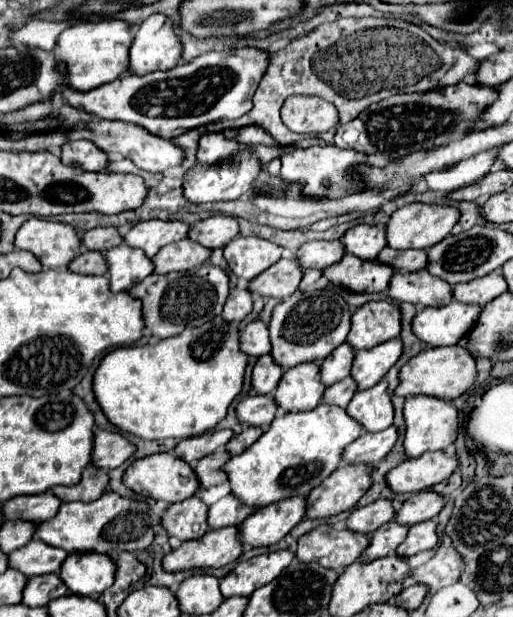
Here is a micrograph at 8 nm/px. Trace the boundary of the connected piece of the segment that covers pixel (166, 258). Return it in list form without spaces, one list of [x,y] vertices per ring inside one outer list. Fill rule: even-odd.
[[[180,239],[160,249],[160,253],[156,253],[152,263],[154,263],[154,273],[166,275],[170,271],[188,271],[196,265],[206,263],[208,257],[210,257],[210,249],[190,239]]]

